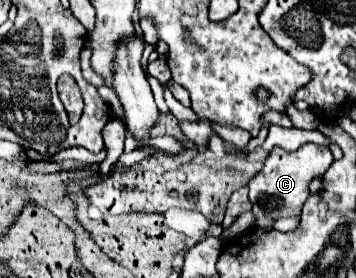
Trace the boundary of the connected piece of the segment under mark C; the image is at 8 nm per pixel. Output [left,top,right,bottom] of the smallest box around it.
[248,143,332,231]

